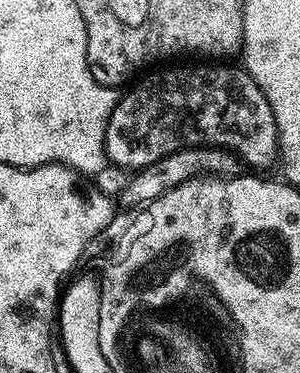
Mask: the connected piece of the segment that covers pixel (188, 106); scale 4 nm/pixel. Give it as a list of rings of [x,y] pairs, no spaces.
[[[191,63],[195,65],[183,65],[180,69],[163,69],[160,73],[155,73],[152,77],[147,77],[144,79],[140,85],[135,85],[132,87],[128,93],[124,92],[122,96],[120,96],[119,101],[113,107],[113,115],[109,115],[109,123],[107,124],[107,159],[110,164],[114,166],[119,166],[120,168],[126,171],[134,171],[136,169],[144,169],[145,167],[149,167],[149,163],[157,163],[157,159],[165,159],[165,155],[173,155],[177,151],[181,151],[182,149],[202,149],[204,147],[210,147],[212,150],[215,151],[224,151],[223,149],[228,149],[231,153],[236,153],[237,156],[240,157],[241,160],[244,161],[247,165],[252,165],[252,170],[255,171],[263,171],[259,169],[267,169],[270,167],[271,164],[276,164],[277,158],[280,156],[281,150],[279,147],[279,132],[277,131],[277,121],[273,119],[273,111],[269,107],[269,103],[265,99],[265,95],[261,95],[261,87],[257,87],[257,83],[253,83],[253,79],[247,74],[246,68],[238,67],[239,69],[234,69],[233,66],[227,65],[231,63]]]

